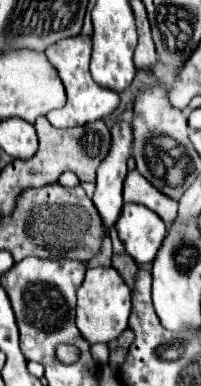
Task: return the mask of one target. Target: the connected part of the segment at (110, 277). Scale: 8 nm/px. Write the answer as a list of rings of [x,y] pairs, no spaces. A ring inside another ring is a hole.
[[[89,268],[83,284],[77,290],[75,310],[75,324],[87,342],[111,342],[127,328],[127,318],[131,312],[131,292],[115,268]]]

